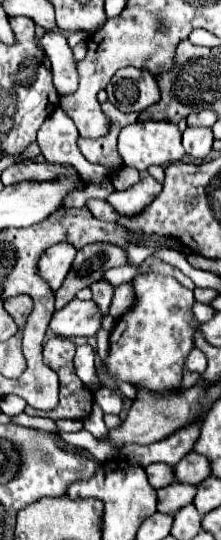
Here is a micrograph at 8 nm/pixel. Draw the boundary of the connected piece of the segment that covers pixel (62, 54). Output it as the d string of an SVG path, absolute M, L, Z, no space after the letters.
M57 30L45 32L41 36L41 48L51 60L51 70L53 70L53 84L59 94L69 94L77 90L77 70L75 70L75 60L73 52L65 40L65 36Z

